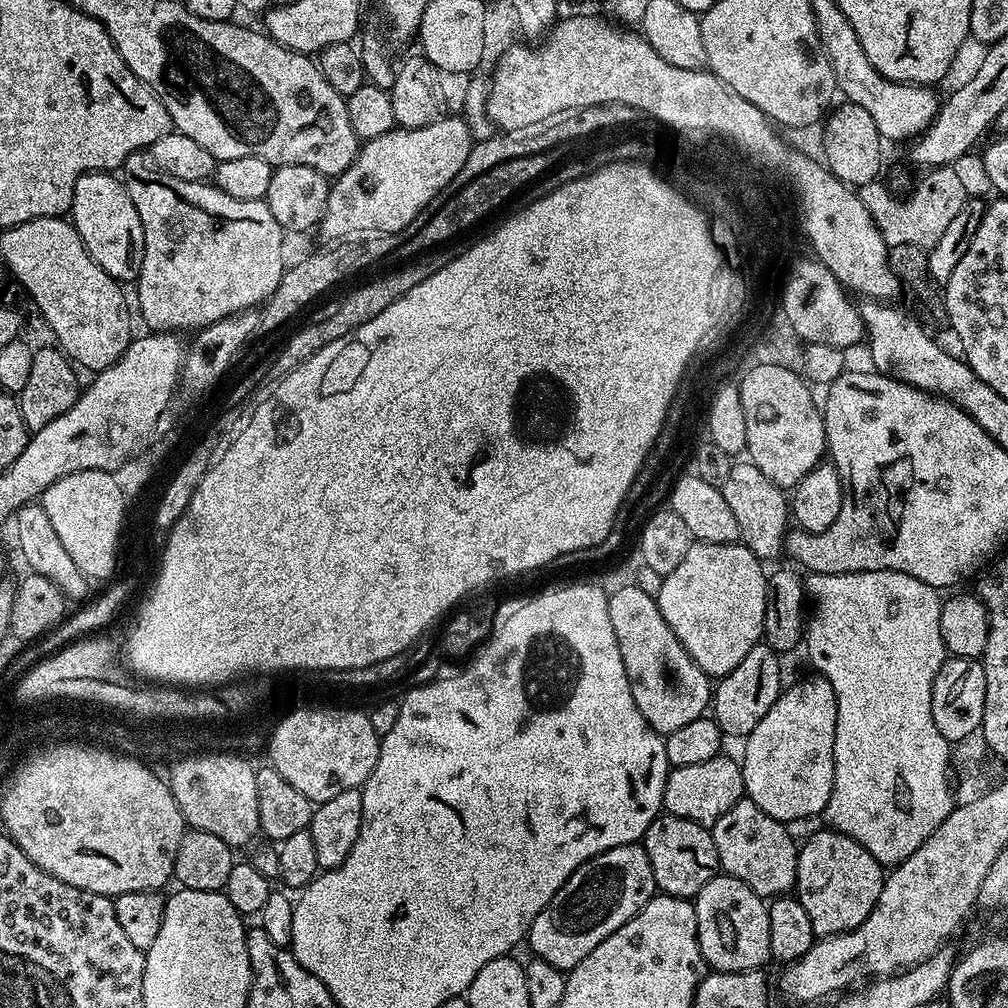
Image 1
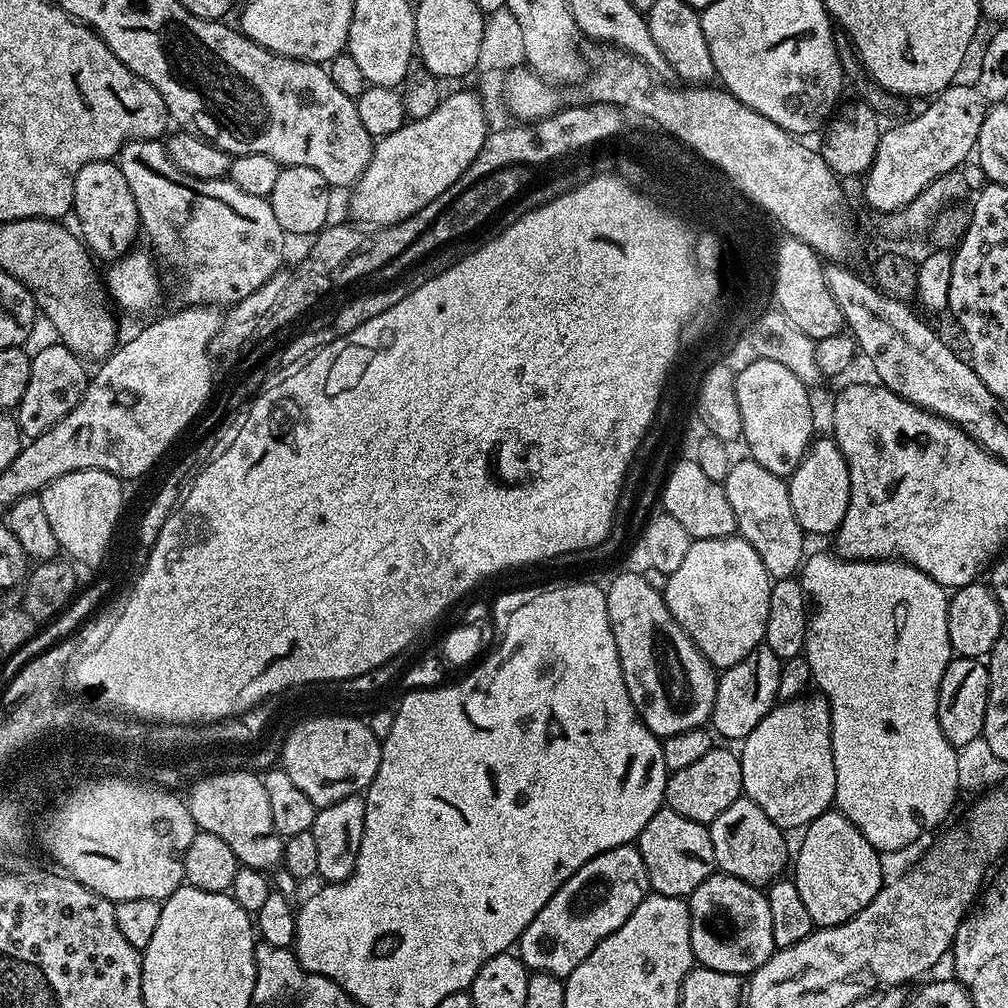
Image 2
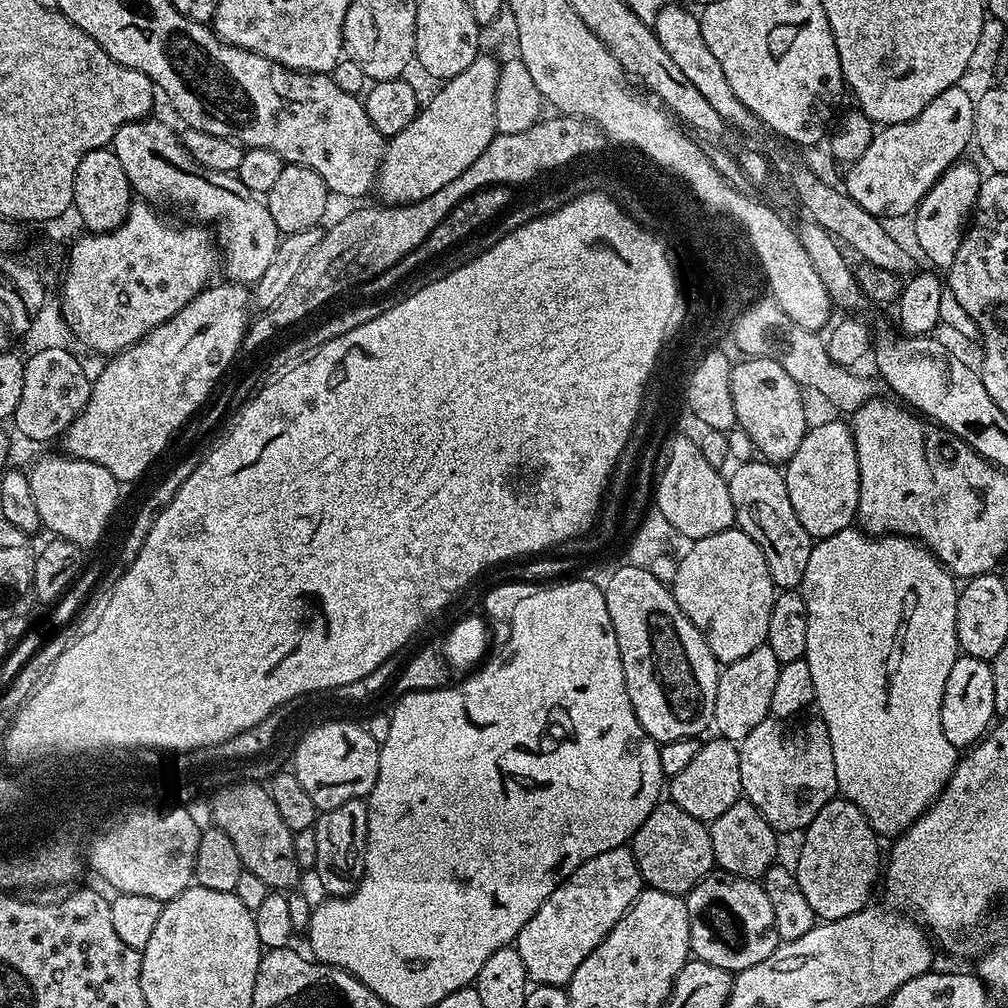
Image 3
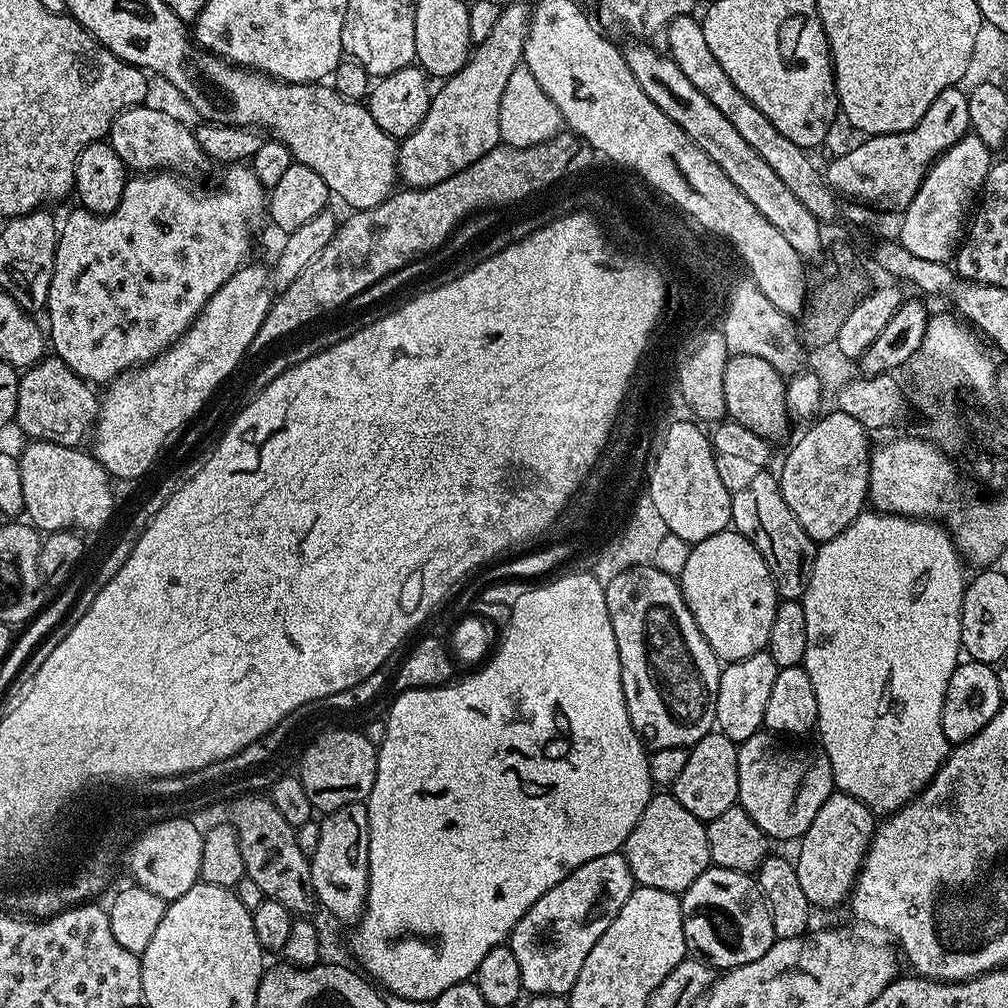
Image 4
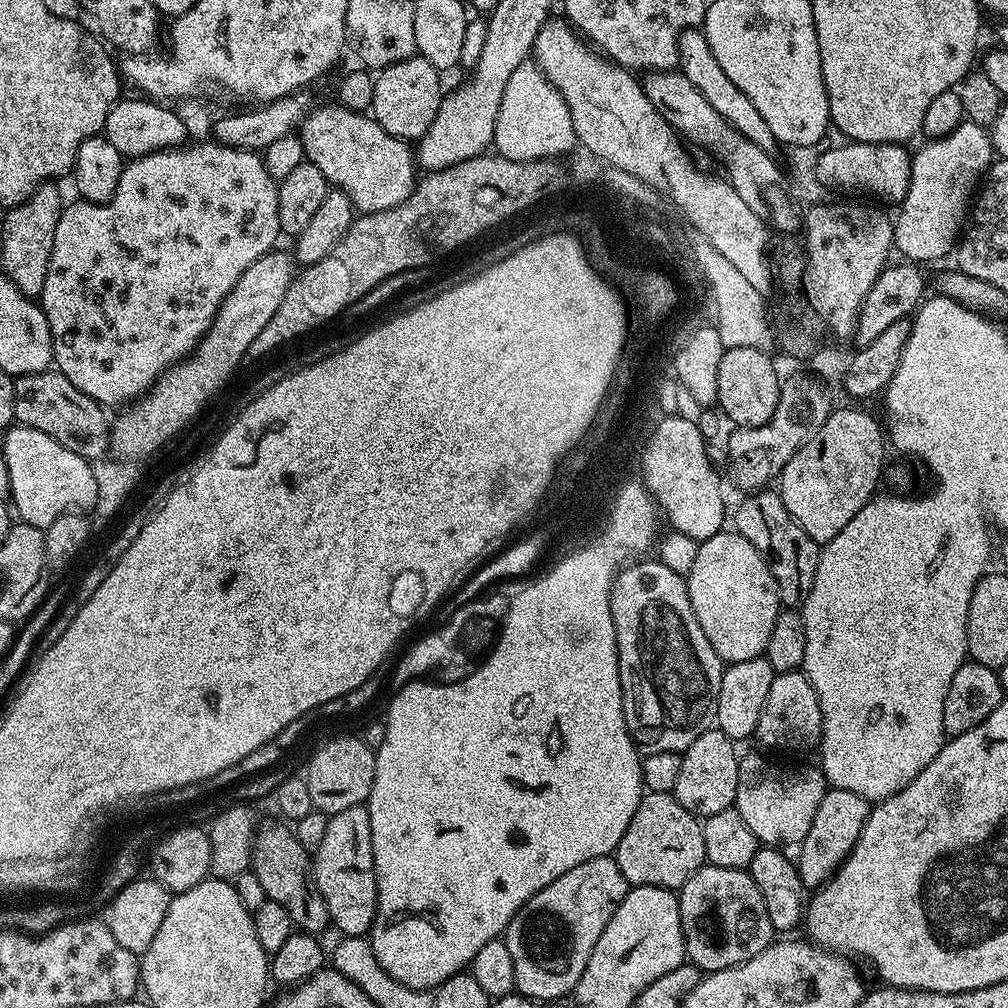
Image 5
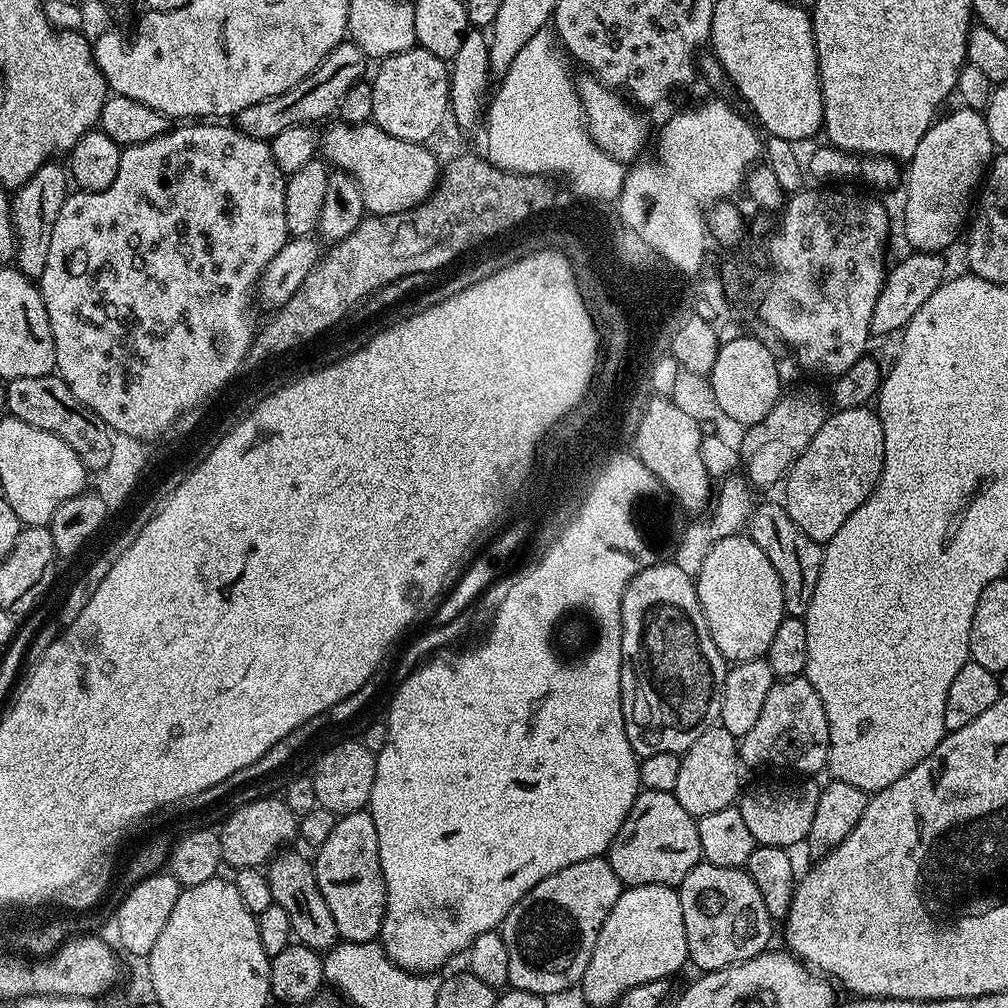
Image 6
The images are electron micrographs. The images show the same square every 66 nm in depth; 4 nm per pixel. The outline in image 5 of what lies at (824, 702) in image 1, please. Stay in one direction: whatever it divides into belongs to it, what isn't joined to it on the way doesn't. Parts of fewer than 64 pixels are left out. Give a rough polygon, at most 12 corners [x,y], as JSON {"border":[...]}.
{"border":[[743,753],[735,807],[764,846],[799,846],[830,787],[819,767]]}

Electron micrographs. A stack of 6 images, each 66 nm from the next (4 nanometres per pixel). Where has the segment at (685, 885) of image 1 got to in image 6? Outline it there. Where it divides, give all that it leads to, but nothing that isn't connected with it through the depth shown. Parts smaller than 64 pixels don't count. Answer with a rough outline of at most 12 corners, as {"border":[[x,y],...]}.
{"border":[[639,792],[606,853],[621,885],[679,886],[702,860],[675,792]]}

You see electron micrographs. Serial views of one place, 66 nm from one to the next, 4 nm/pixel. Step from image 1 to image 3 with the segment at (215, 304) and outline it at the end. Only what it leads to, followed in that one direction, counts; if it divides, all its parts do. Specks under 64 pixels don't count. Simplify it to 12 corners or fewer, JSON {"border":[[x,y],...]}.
{"border":[[135,120],[110,145],[133,193],[216,224],[222,272],[255,286],[282,239],[239,175],[177,129]]}

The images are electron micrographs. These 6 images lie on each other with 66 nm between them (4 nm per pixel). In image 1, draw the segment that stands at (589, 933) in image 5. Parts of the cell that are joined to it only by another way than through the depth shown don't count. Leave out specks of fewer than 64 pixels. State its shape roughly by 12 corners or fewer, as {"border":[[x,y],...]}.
{"border":[[643,843],[570,874],[526,944],[571,970],[657,892]]}

